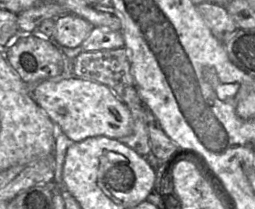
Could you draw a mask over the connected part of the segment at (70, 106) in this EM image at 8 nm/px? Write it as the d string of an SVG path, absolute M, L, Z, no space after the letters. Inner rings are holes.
M74 76L61 80L47 79L33 85L30 93L57 130L73 142L95 136L121 139L132 131L132 118L127 106L107 86L95 81Z

